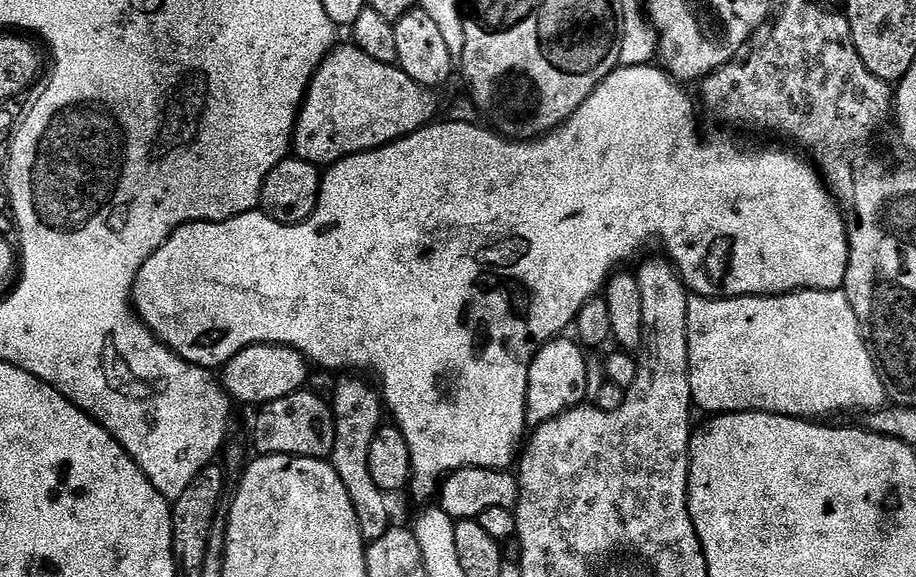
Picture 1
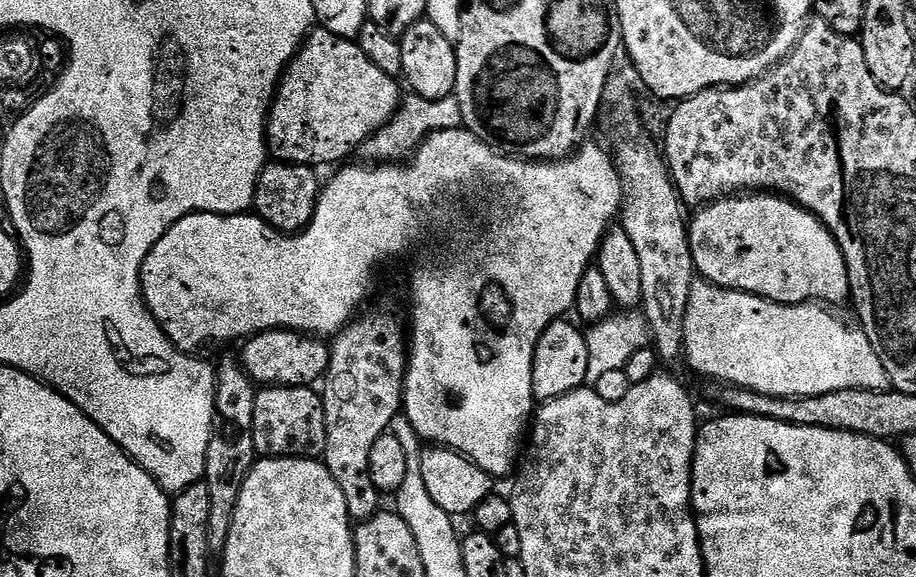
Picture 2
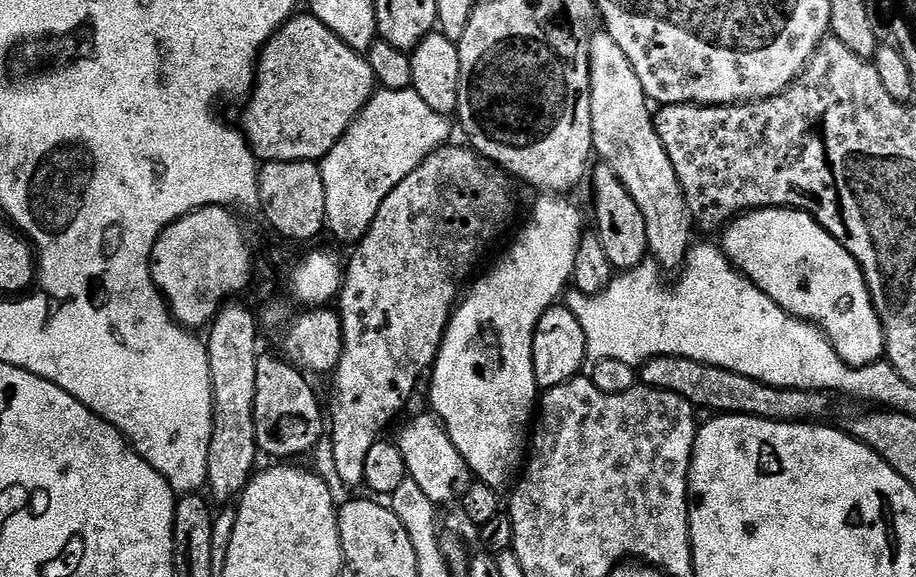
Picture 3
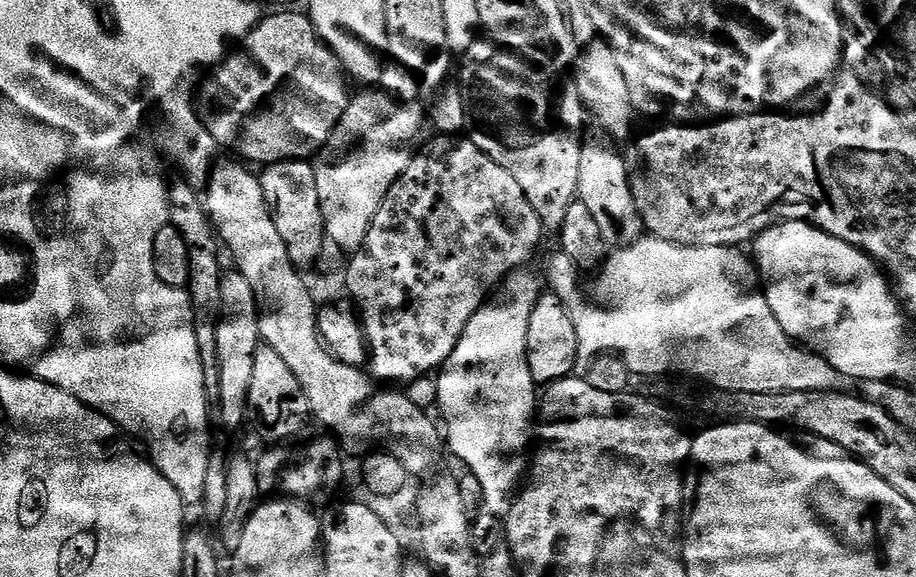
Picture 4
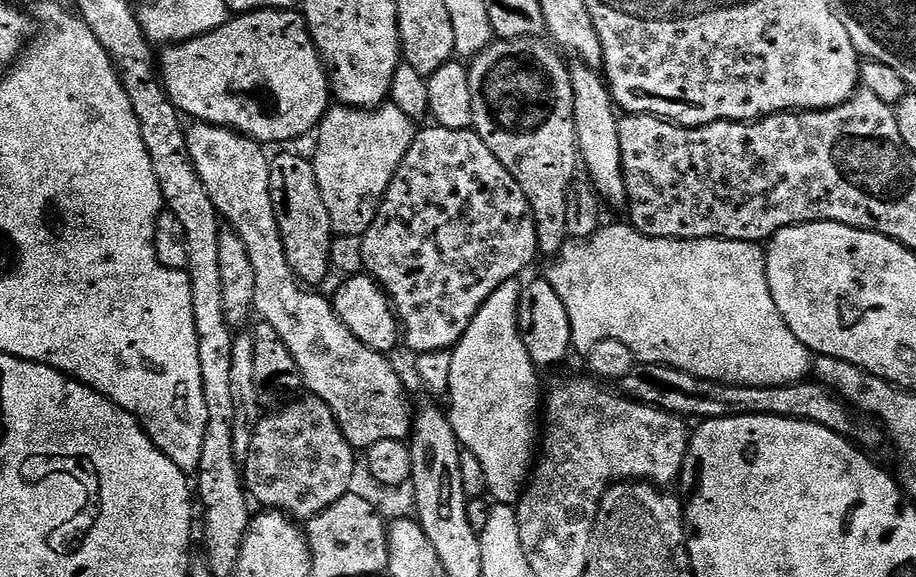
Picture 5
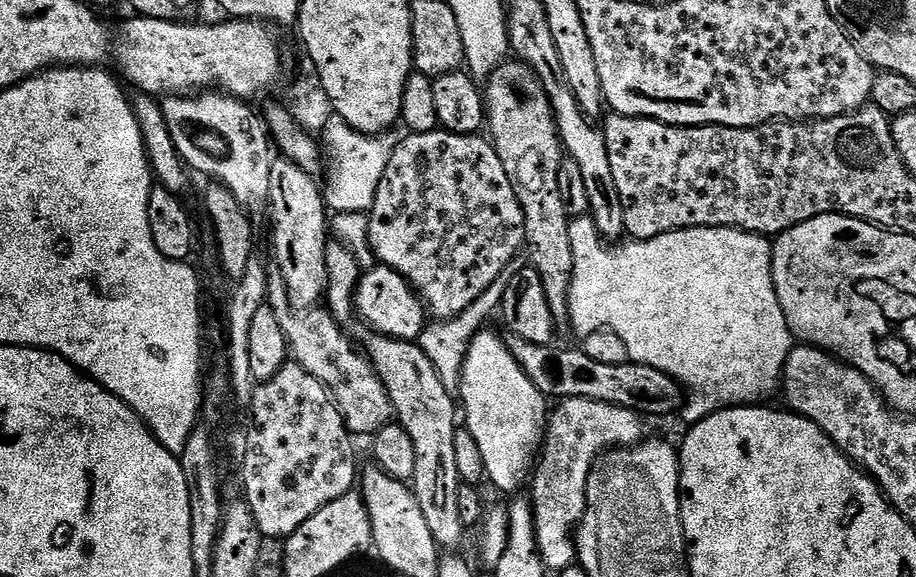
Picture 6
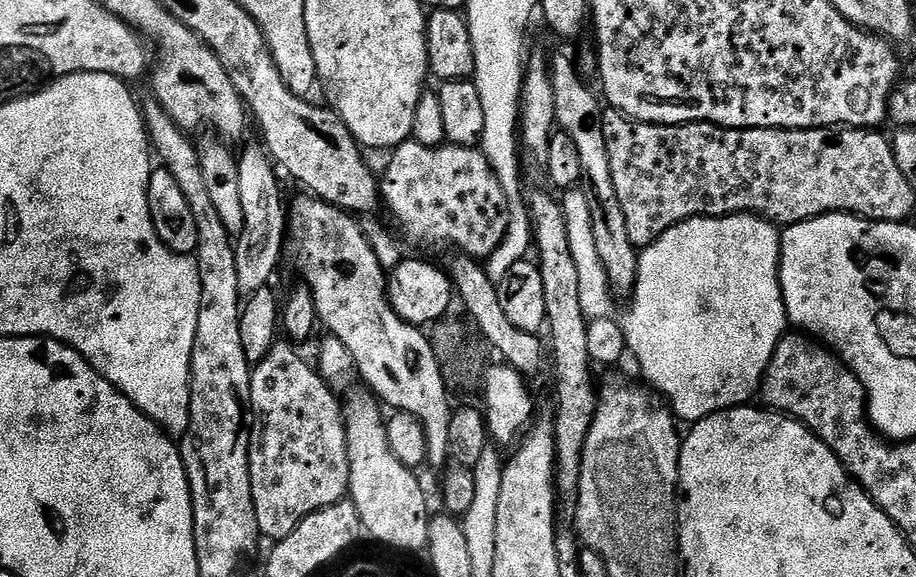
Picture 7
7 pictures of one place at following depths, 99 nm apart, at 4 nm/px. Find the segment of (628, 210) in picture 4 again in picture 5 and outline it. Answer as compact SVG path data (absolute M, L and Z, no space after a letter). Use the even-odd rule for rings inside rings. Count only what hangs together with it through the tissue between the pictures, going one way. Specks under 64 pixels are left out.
M573 63L569 67L570 82L574 86L574 126L576 146L583 171L592 177L596 194L605 205L623 209L628 203L628 191L622 170L622 150L618 146L618 112L612 91L605 77L589 64Z

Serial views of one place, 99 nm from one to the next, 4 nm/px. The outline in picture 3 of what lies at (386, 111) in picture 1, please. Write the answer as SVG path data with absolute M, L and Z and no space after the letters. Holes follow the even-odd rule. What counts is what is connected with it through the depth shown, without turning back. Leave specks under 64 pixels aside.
M300 15L287 20L261 48L256 82L246 100L248 105L244 108L242 131L260 162L320 162L346 134L347 128L355 122L378 88L367 55L346 46L346 42L342 42L342 38L338 38L338 34L334 34L316 16Z

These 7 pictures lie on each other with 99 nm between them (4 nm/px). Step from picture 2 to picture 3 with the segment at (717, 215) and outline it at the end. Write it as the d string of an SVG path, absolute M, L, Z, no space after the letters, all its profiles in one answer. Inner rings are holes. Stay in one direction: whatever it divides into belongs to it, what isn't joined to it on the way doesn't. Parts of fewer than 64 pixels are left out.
M758 208L736 217L723 229L722 235L722 251L728 257L728 263L782 310L815 324L832 343L838 358L842 358L849 368L865 368L884 356L882 322L876 316L872 295L868 293L860 267L855 258L813 216L791 208Z

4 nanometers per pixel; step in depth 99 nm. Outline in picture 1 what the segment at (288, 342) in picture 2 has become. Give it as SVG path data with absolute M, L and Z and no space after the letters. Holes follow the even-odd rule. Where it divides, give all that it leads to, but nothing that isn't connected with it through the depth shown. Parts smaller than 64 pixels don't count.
M251 344L223 365L222 387L237 405L263 406L301 391L307 385L308 368L309 361L298 350L281 344Z

